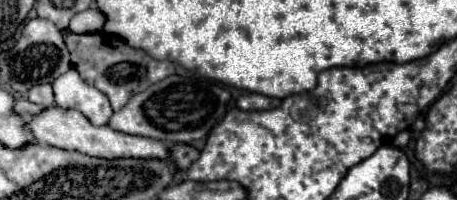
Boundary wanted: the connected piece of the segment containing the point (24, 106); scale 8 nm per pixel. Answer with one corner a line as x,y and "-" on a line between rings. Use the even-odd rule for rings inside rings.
16,99
16,113
18,113
18,115
30,117
30,115
36,115
36,113
40,113
40,111
42,111
42,107
32,105
28,99

